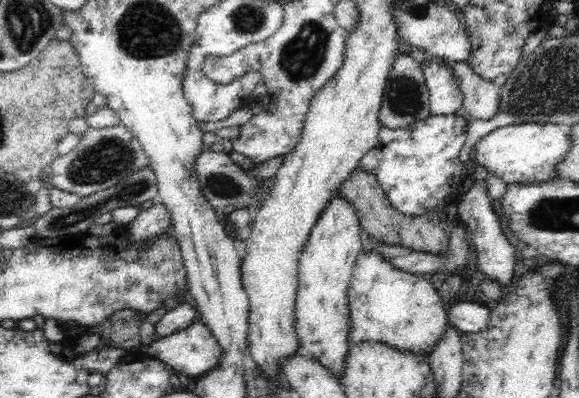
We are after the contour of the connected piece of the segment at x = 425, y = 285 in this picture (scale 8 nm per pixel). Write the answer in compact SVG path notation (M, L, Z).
M362 250L354 263L347 291L349 298L349 345L371 340L399 350L427 356L448 325L445 302L425 277L396 269L377 250Z

